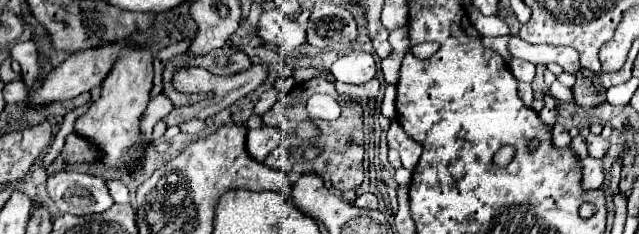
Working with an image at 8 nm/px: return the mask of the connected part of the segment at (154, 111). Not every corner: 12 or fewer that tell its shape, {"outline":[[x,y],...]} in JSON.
{"outline":[[164,92],[150,100],[140,128],[152,140],[152,128],[172,108],[172,100]]}

